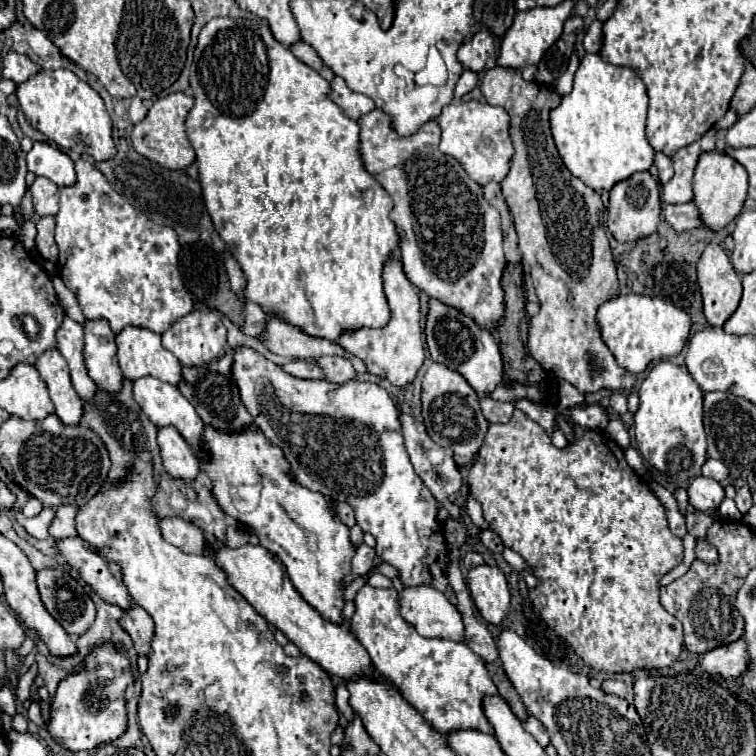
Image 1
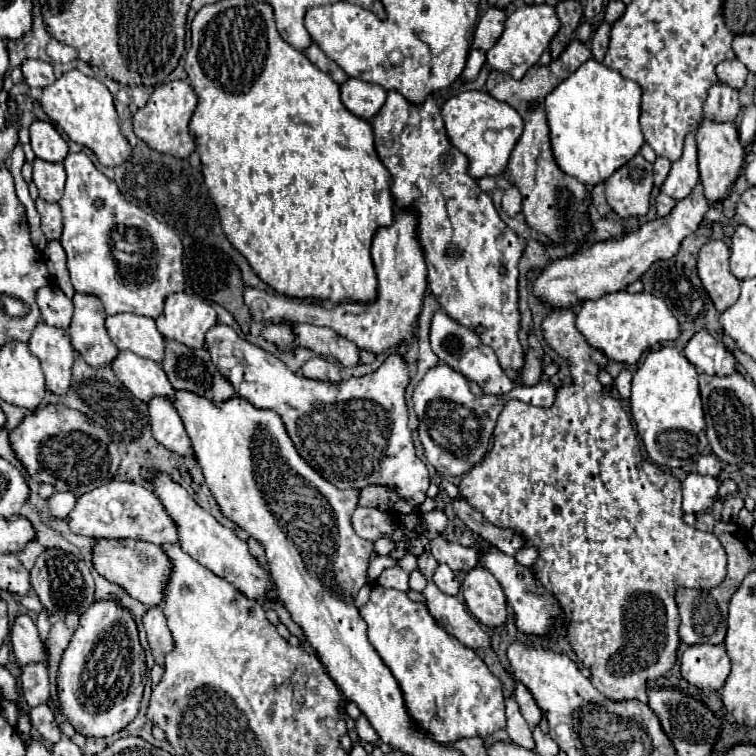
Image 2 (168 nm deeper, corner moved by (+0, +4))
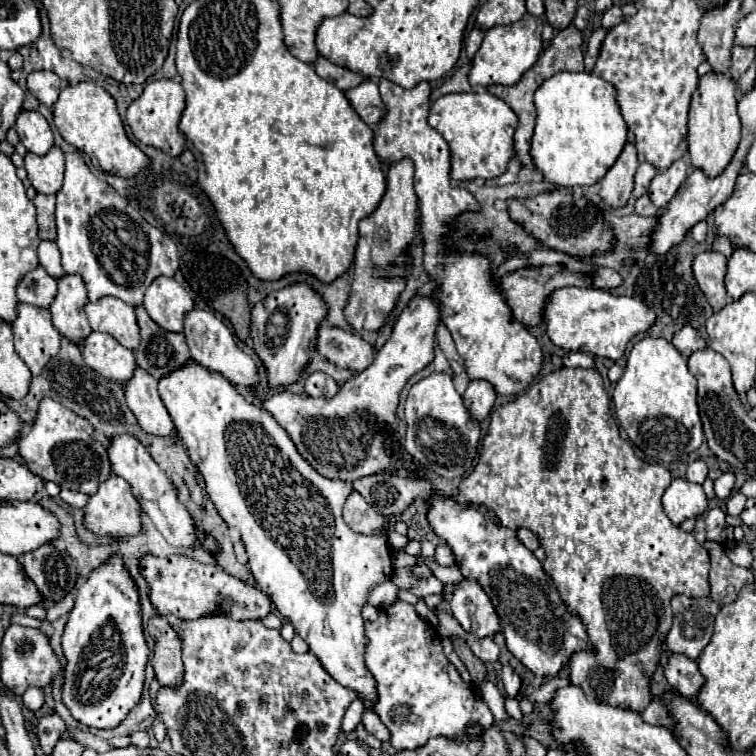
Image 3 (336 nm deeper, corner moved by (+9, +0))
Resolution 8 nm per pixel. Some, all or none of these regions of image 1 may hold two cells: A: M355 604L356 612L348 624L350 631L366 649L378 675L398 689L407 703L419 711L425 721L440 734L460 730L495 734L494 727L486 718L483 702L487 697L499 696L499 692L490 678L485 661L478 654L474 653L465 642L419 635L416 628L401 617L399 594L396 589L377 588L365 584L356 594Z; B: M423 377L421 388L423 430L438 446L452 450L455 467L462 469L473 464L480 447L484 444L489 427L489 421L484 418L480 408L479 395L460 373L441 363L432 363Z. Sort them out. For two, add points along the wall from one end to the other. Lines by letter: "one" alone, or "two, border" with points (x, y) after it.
A: one
B: one

